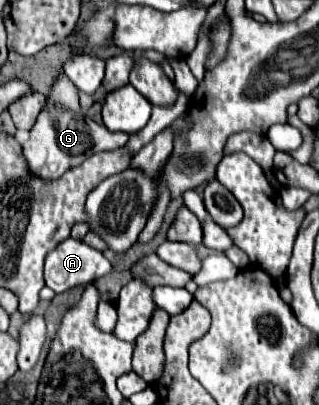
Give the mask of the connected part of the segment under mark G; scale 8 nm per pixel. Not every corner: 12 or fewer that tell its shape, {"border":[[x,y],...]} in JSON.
{"border":[[58,70],[24,142],[40,178],[60,178],[88,156],[120,148],[86,116]]}

